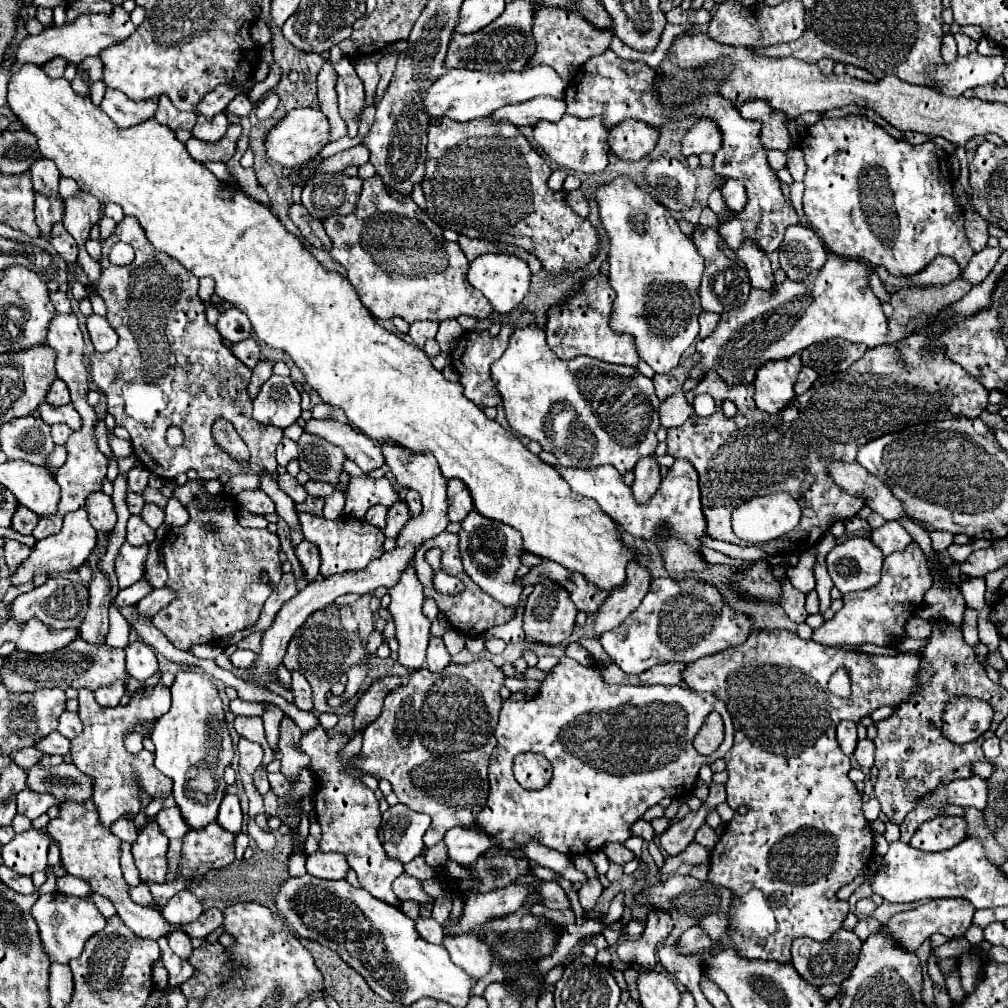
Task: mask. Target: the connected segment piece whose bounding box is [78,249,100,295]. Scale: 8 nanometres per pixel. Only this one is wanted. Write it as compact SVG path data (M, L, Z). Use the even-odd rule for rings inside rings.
M80 249L80 253L78 253L78 263L80 263L82 271L84 271L86 277L88 277L88 285L86 285L86 287L88 287L94 295L98 295L98 293L96 293L96 283L92 283L92 281L98 281L98 277L100 277L100 265L98 265L98 261L90 259L90 255L88 255L84 249Z

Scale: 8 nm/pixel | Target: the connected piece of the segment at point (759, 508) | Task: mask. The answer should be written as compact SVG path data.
M772 493L738 507L731 522L734 533L744 541L772 541L794 529L800 518L800 506L791 495Z

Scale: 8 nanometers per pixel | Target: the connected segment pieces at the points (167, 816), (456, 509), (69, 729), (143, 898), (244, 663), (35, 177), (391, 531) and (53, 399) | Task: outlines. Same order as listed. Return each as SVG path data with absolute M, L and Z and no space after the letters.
M176 807L170 809L160 809L158 815L154 817L154 823L158 823L160 831L168 837L168 839L182 839L190 827L184 823L180 811Z
M448 479L448 503L450 521L462 521L474 509L470 491L466 491L464 483L458 483L458 479Z
M64 711L60 715L60 725L58 725L58 731L68 737L68 739L74 739L76 735L80 735L82 731L82 723L80 723L80 717L76 713L70 713L70 711Z
M140 883L138 887L130 887L128 891L130 891L130 897L132 897L134 903L138 903L138 905L142 905L142 907L152 907L152 909L160 911L160 907L154 903L154 897L152 897L148 885Z
M236 651L236 653L230 657L230 661L232 661L234 667L250 667L252 661L254 661L254 657L256 657L254 651Z
M36 159L30 165L30 179L32 179L32 187L36 193L44 193L44 195L54 195L60 197L58 193L58 169L54 167L54 163L46 161L46 159Z
M398 501L394 503L390 509L388 509L388 525L384 529L384 535L386 537L392 537L392 539L398 539L400 531L404 529L404 525L410 521L410 513L408 513L408 507L404 501Z
M56 379L50 387L50 393L46 395L46 401L50 405L66 405L70 403L70 395L68 395L68 387L66 383L62 383L62 379Z

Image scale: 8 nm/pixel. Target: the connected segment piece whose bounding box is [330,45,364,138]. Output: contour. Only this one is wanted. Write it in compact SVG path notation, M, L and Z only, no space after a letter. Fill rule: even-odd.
M332 47L330 51L330 61L334 63L334 69L338 73L338 105L340 105L340 115L347 124L347 136L354 138L359 132L359 117L364 107L364 85L358 79L352 61L342 55L340 47Z

